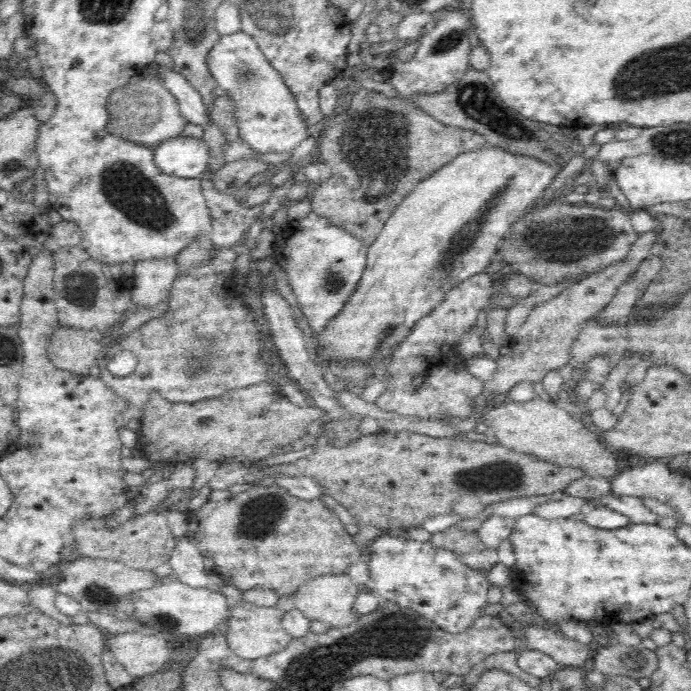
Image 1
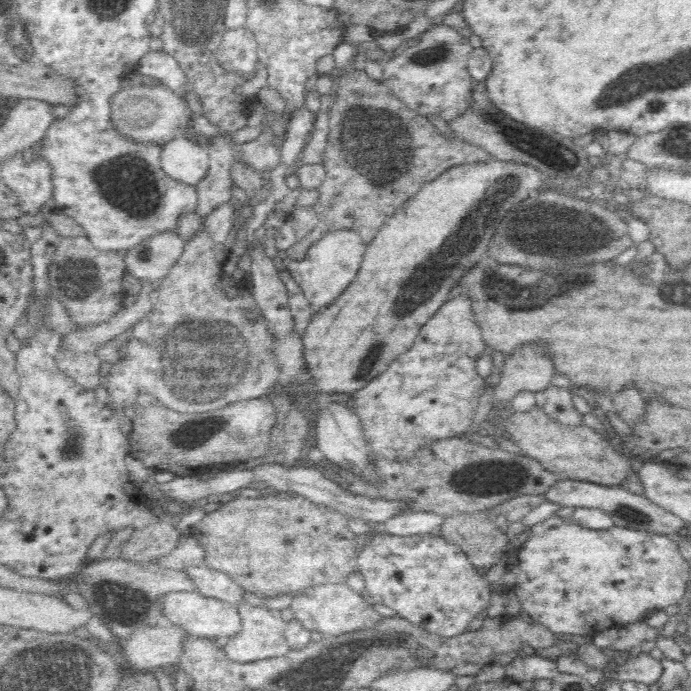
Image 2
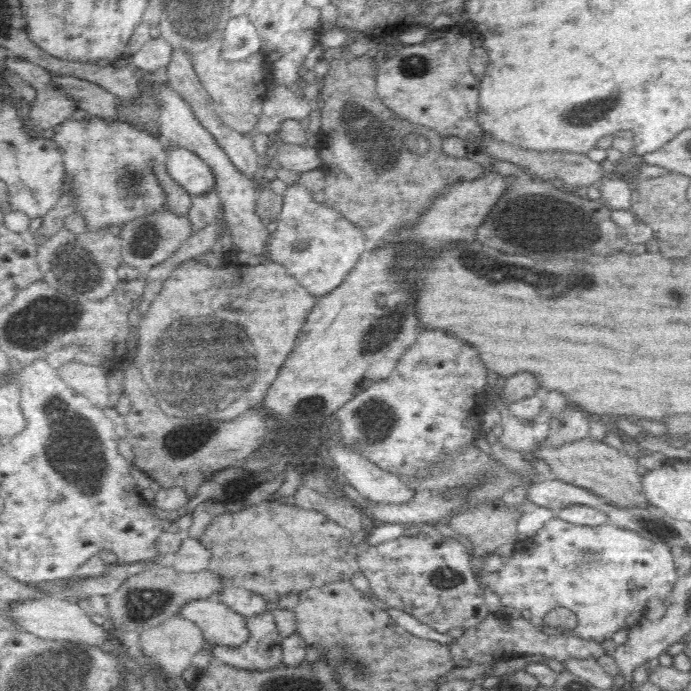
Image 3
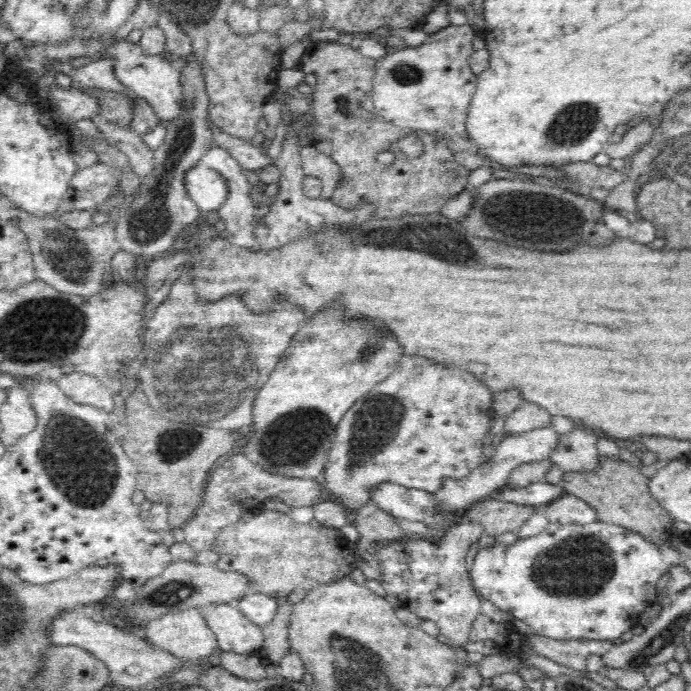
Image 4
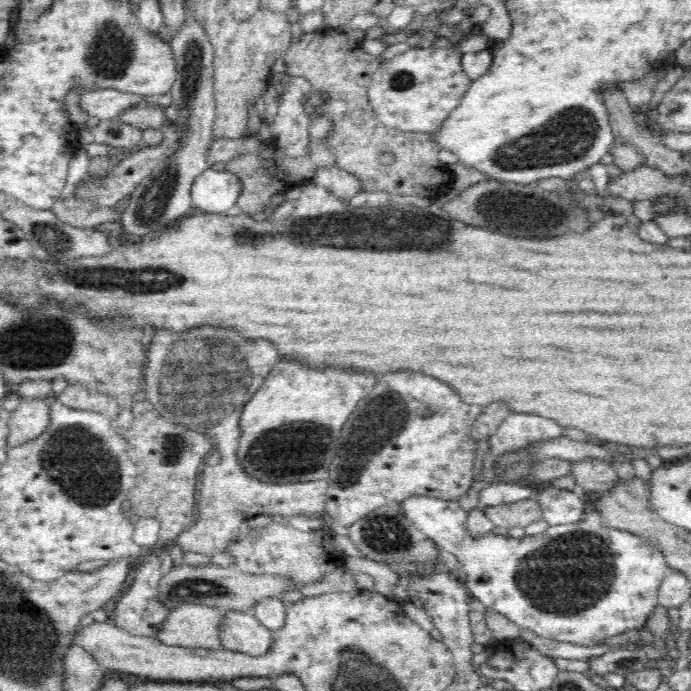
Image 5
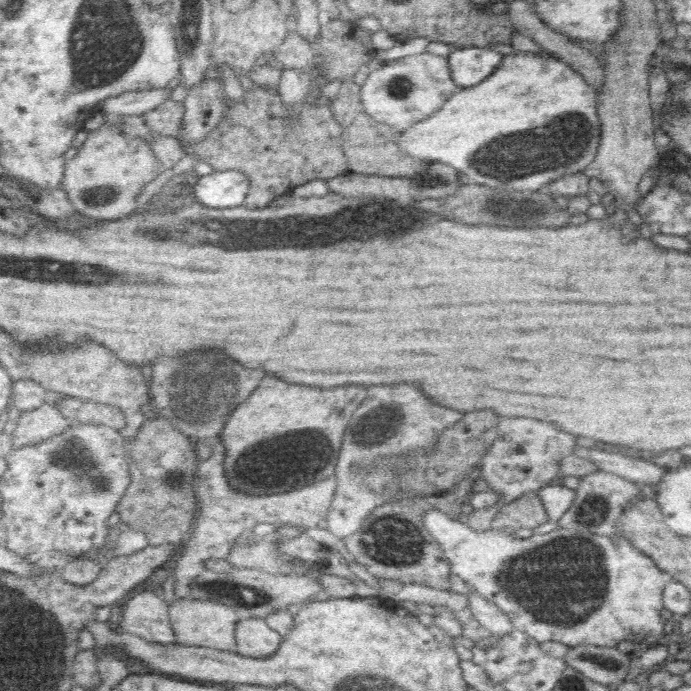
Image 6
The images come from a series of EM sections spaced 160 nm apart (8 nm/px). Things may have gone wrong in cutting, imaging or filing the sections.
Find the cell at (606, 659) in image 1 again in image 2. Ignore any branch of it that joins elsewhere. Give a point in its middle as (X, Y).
(641, 668)

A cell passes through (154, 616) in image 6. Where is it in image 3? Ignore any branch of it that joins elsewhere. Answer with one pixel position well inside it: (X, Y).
(68, 494)

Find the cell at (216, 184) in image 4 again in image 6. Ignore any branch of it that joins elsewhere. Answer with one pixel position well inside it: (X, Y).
(220, 189)

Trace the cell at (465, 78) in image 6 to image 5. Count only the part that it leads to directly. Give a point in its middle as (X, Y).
(581, 24)

